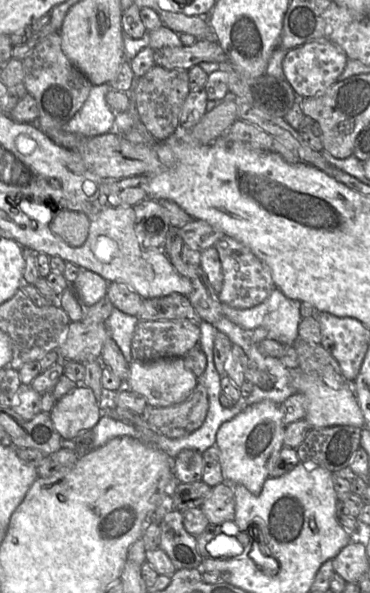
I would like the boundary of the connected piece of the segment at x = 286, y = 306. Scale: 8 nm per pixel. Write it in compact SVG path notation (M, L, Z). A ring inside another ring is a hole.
M274 289L262 303L252 308L237 309L225 303L221 305L225 316L233 323L246 330L264 327L268 331L266 338L274 339L285 345L293 345L294 341L299 336L298 327L302 319L300 306L300 301L287 298L279 289Z

